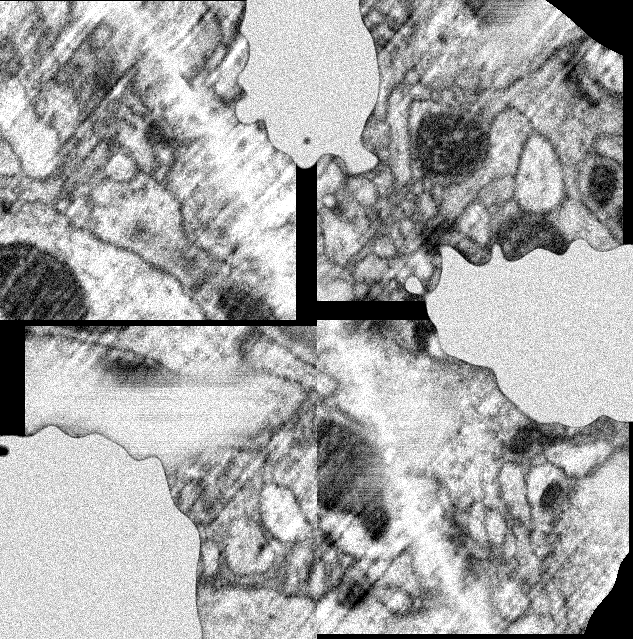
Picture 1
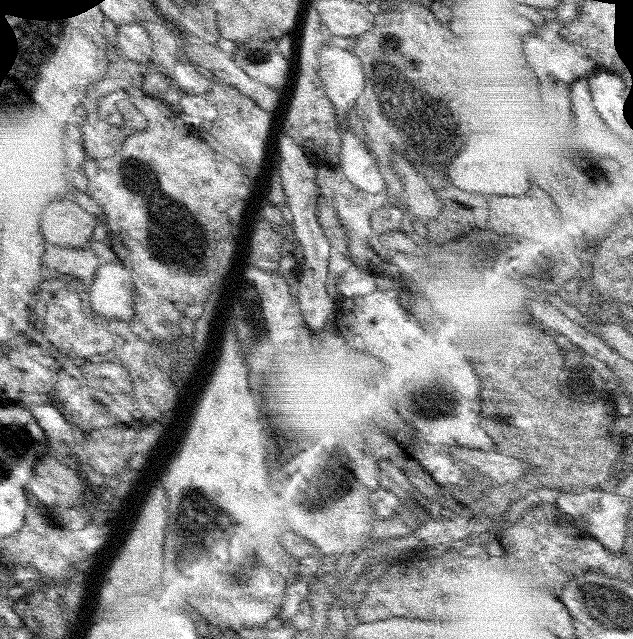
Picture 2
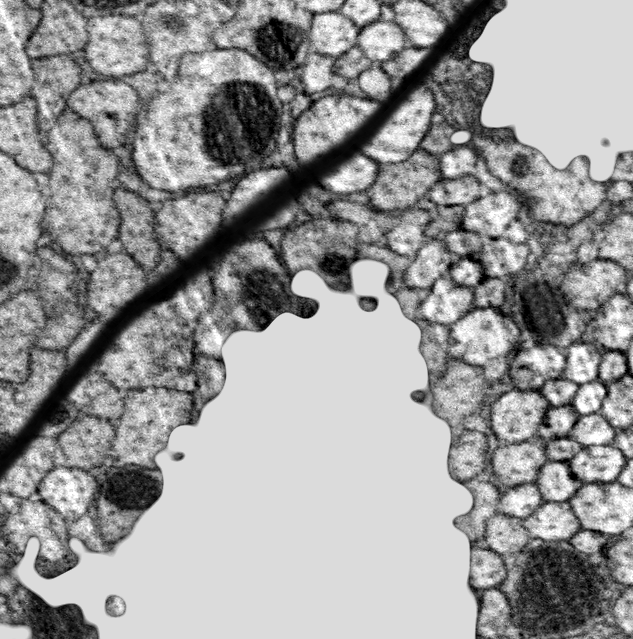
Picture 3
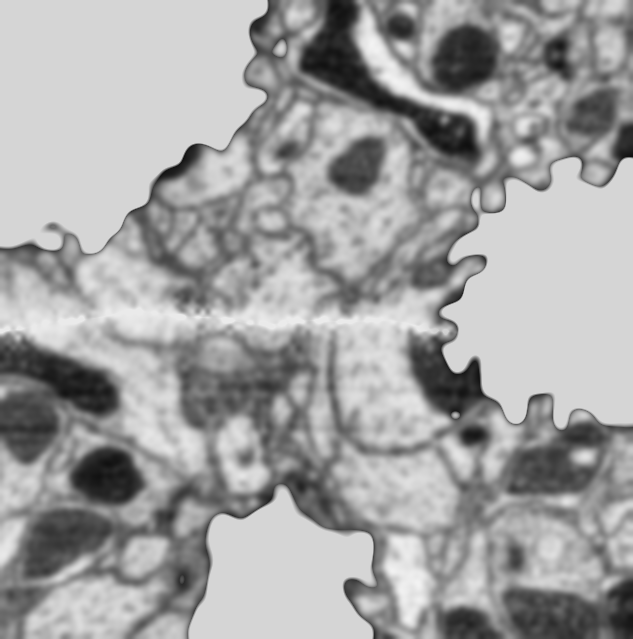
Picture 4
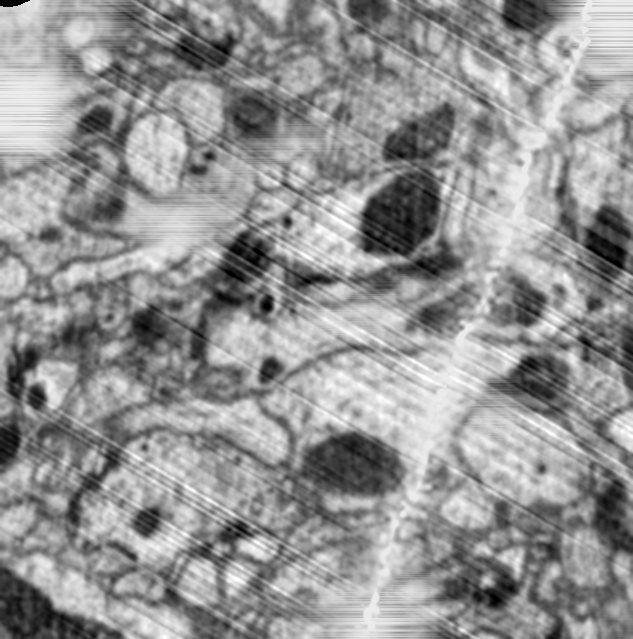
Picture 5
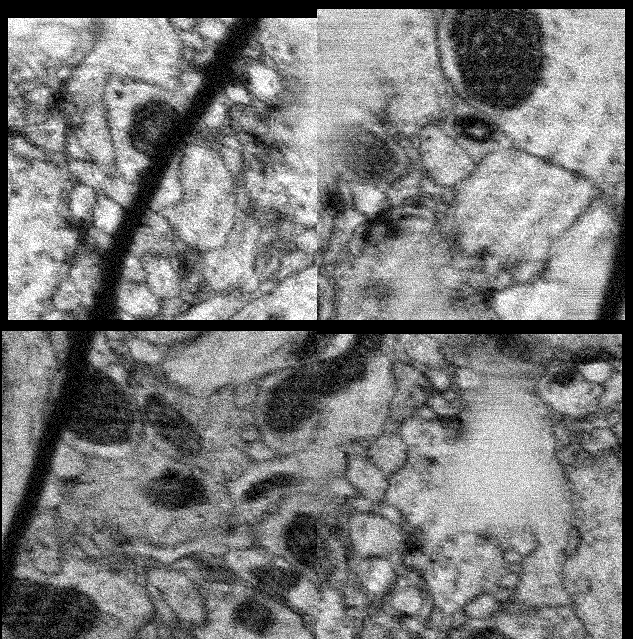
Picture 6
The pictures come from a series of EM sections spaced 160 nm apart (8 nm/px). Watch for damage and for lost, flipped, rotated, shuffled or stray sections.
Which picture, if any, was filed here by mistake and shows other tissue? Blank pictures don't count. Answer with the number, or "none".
3

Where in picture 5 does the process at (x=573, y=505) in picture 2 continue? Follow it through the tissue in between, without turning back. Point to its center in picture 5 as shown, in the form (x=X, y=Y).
(x=555, y=47)

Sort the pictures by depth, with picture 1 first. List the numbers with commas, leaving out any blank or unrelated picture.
1, 2, 5, 6, 4

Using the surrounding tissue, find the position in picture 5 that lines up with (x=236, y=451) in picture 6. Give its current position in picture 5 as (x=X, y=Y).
(x=441, y=79)

